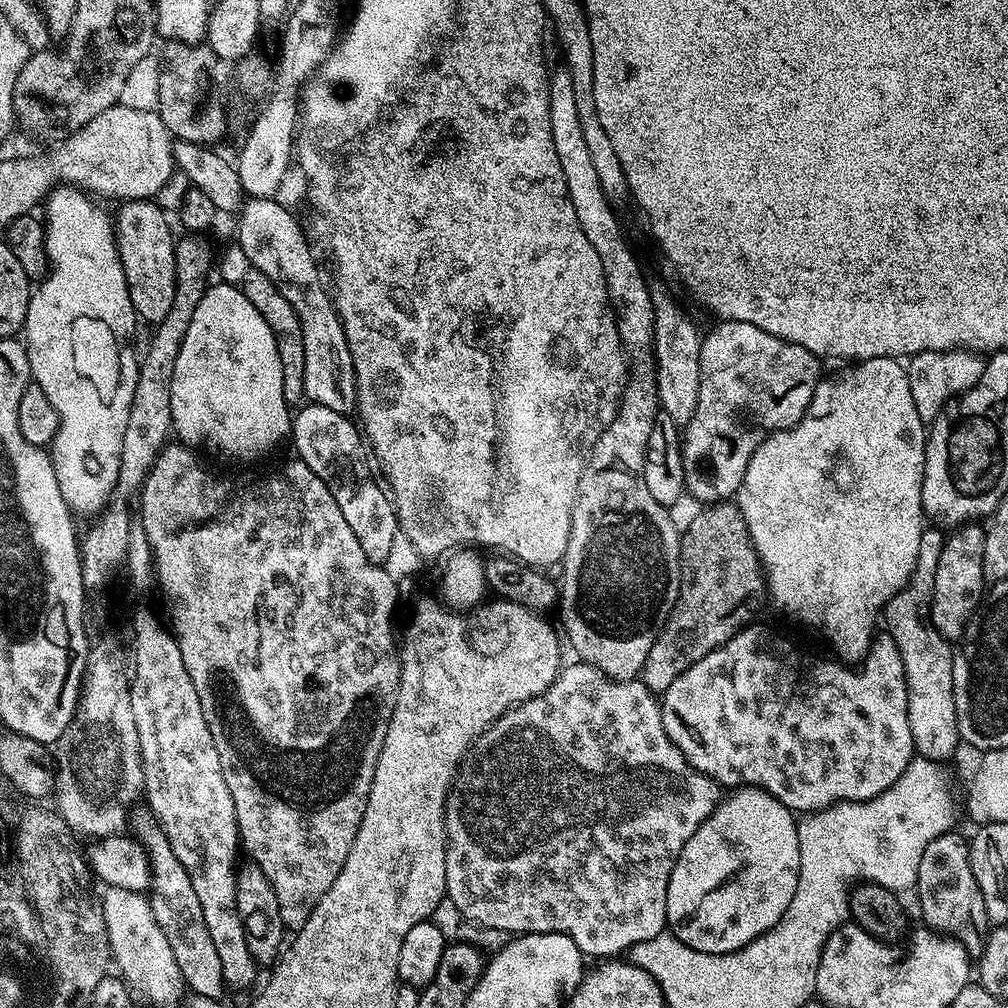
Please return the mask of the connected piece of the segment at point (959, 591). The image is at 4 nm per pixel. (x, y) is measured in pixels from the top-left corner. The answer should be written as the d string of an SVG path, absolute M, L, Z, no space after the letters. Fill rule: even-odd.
M965 522L944 536L944 544L940 547L934 570L934 590L928 614L932 625L944 640L956 642L963 636L968 617L985 584L984 529L979 523Z

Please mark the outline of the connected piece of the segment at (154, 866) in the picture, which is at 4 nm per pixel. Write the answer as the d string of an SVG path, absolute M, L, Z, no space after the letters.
M147 806L133 807L130 813L130 832L139 840L148 855L152 871L152 887L148 901L154 910L154 922L158 922L158 930L166 934L166 942L170 942L170 950L174 950L174 962L178 962L178 970L182 974L187 991L211 1000L223 1001L226 983L221 963L204 921L202 906L190 884L188 872L178 862L178 858L174 858L174 850L170 850L170 842Z

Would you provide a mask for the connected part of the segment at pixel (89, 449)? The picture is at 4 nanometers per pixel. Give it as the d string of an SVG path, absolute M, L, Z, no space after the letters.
M57 186L49 191L46 197L48 221L43 221L42 235L50 271L29 295L28 313L22 329L31 379L42 386L42 394L50 398L50 406L60 412L60 425L51 442L50 455L54 474L58 478L58 490L62 490L62 498L76 514L99 513L116 487L122 434L126 428L138 367L138 352L132 349L132 327L138 324L138 317L132 310L122 262L116 249L114 220L95 202L88 192L75 186Z

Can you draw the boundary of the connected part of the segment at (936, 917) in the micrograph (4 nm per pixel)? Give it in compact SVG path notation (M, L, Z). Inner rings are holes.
M952 830L945 832L943 836L934 838L926 850L922 850L914 892L920 895L923 923L933 932L952 937L968 954L976 954L982 945L982 932L980 934L976 928L985 927L986 924L984 903L968 861L968 844L960 841L954 833Z

